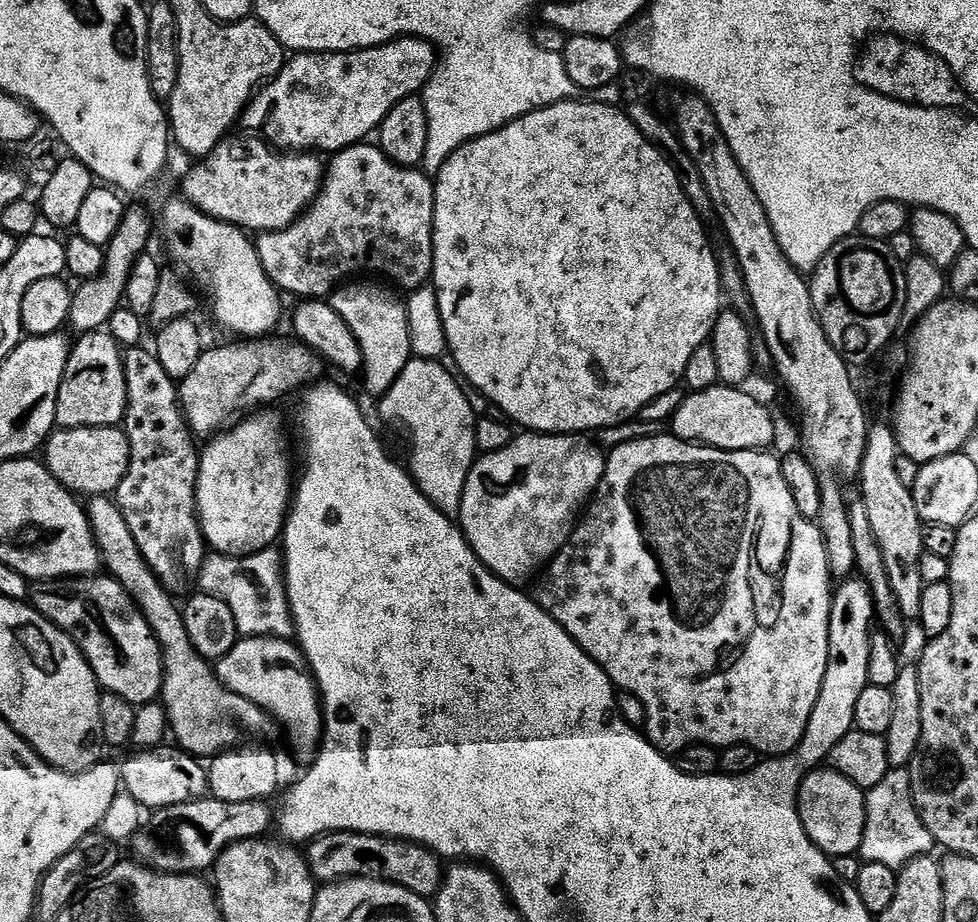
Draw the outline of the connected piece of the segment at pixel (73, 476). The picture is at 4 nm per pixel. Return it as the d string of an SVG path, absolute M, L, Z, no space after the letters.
M120 426L60 428L53 431L43 445L42 460L49 474L69 492L84 498L108 496L115 493L122 478L126 478L130 466L130 442Z

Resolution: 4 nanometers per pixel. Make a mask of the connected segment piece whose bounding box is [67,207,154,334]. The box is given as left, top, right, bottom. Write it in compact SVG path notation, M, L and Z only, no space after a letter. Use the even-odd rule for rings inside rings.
M129 207L124 213L124 220L118 226L114 238L103 249L103 271L97 273L92 279L81 283L73 291L72 305L68 315L67 327L73 328L76 334L85 332L99 332L107 325L111 316L125 303L128 291L128 279L132 277L132 271L136 261L149 251L148 239L154 236L154 220L148 217L144 208Z

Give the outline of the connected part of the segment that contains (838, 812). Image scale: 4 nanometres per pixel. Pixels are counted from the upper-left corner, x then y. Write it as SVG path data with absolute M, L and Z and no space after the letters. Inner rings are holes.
M828 766L809 772L800 783L798 803L802 826L814 846L818 846L830 858L857 855L866 822L864 797L865 793L858 785Z

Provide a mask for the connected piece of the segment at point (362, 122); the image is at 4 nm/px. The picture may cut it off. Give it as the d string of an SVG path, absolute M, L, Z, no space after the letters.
M419 38L391 40L388 44L380 44L376 48L361 48L358 52L301 52L293 55L285 63L284 67L281 68L279 74L263 85L256 95L252 97L251 104L244 110L242 124L245 124L248 128L264 128L264 132L262 132L263 139L267 140L277 150L291 150L293 153L310 152L313 154L325 154L324 152L335 154L342 152L345 148L351 148L353 144L367 141L371 137L368 135L371 132L373 135L379 129L380 123L386 118L386 114L390 114L390 110L394 110L394 106L398 106L398 102L402 102L408 96L417 95L432 77L437 63L437 49L429 44L427 40Z

